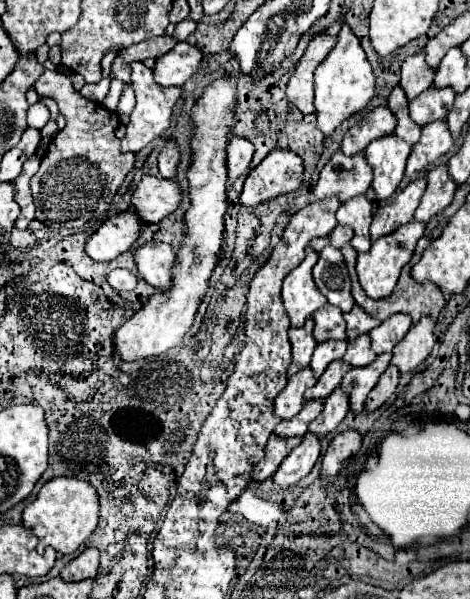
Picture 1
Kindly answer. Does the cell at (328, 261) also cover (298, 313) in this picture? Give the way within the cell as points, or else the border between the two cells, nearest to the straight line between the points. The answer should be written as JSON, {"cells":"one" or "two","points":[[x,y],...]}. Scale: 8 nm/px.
{"cells":"two","points":[[319,253],[319,259],[313,268],[312,275],[319,292],[325,296],[328,303]]}

